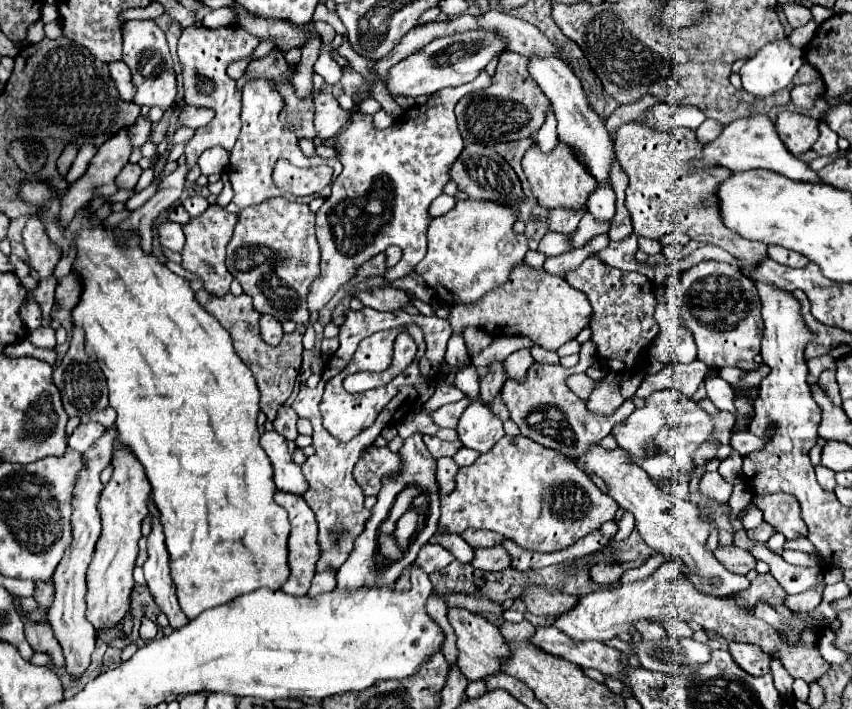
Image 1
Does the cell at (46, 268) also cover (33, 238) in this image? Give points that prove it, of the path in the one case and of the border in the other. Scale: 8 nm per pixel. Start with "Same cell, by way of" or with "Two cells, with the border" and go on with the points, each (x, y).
Same cell, by way of (36, 256)

